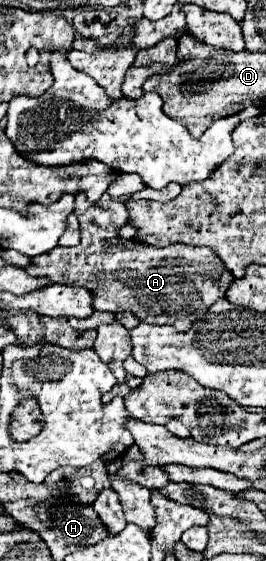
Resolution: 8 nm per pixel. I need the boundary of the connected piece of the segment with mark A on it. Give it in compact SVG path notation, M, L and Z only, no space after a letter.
M77 193L75 195L75 215L79 219L79 227L81 227L81 243L77 247L60 247L57 245L51 251L37 255L31 259L29 267L25 271L29 271L29 275L37 277L37 275L47 275L53 283L63 283L63 285L75 285L75 287L85 287L89 291L93 291L93 303L95 303L95 311L111 311L111 313L119 313L119 311L129 311L133 315L147 315L147 317L137 317L139 321L145 321L145 323L153 323L153 325L173 325L177 327L179 331L189 331L191 325L195 321L199 321L205 311L225 295L229 283L233 281L233 275L227 273L225 265L217 259L217 255L207 249L207 247L189 247L189 245L183 245L183 243L175 243L175 245L167 245L167 247L153 247L153 245L147 245L147 243L139 243L139 241L133 241L133 239L121 239L119 233L117 233L117 227L121 229L123 225L129 223L129 213L127 213L127 207L121 203L121 201L113 201L113 199L101 199L97 203L91 203L87 201L85 193Z

